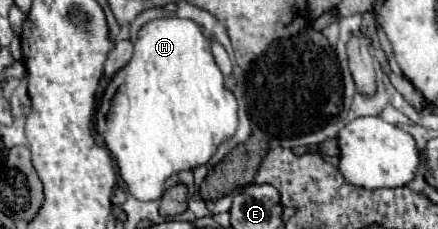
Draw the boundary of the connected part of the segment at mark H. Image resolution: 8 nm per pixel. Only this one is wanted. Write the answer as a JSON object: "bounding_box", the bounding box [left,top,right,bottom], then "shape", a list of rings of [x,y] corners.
{"bounding_box":[96,17,236,201],"shape":[[[168,17],[144,25],[134,43],[130,63],[116,73],[110,85],[114,85],[114,95],[106,97],[98,109],[96,131],[104,137],[130,193],[140,201],[160,199],[164,193],[164,181],[170,175],[208,163],[216,147],[236,131],[236,99],[228,89],[224,89],[224,75],[214,63],[210,41],[190,19]]]}

